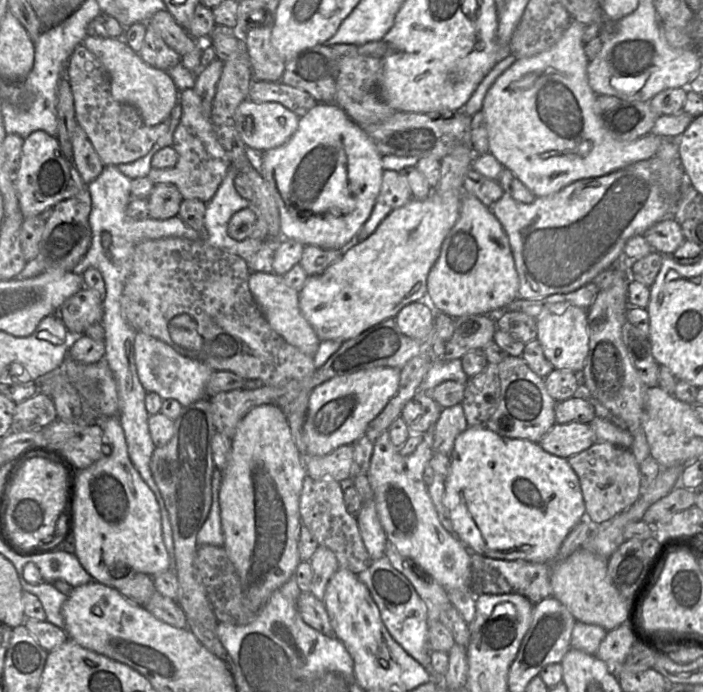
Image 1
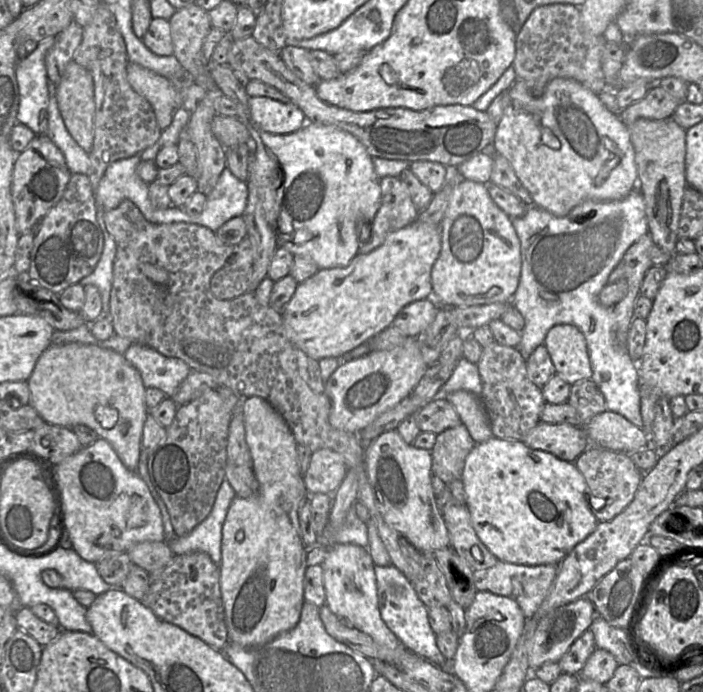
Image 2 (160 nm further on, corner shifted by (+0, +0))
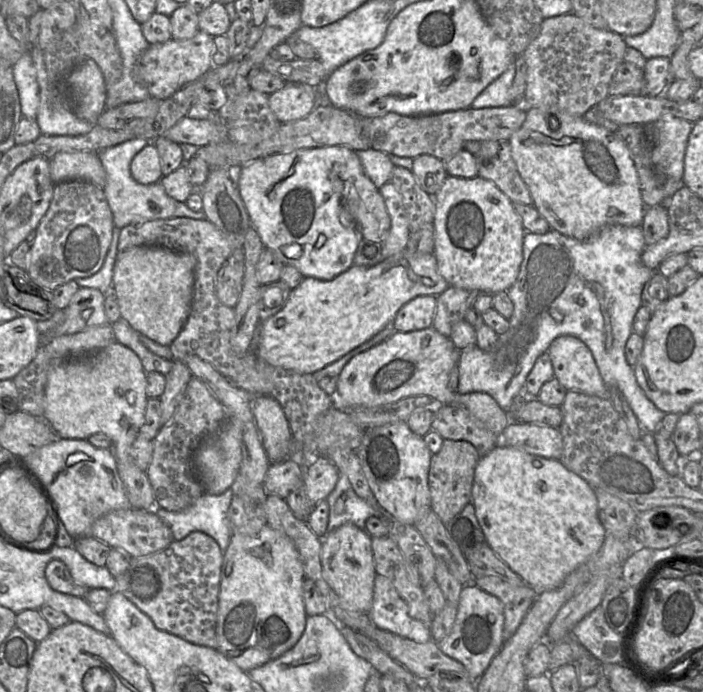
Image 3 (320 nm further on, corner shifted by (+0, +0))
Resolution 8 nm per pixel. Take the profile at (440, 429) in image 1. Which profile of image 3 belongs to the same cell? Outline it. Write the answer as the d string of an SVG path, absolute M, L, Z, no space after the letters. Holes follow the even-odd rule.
M444 439L440 451L432 454L428 473L430 505L443 524L460 513L471 502L474 470L480 457L476 448L465 440Z

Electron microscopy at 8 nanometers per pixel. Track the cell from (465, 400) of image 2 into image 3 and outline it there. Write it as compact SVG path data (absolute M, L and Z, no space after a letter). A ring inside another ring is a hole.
M432 326L411 332L395 332L380 344L354 356L337 377L334 406L375 407L409 396L426 395L437 405L460 406L483 422L491 431L502 435L510 422L508 414L487 393L460 394L449 388L449 373L458 365L460 350L451 339Z

